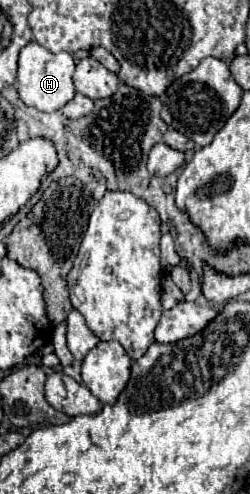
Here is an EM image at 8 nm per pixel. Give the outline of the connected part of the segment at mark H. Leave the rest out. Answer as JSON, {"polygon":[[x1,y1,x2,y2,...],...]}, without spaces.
{"polygon":[[30,41,26,47,22,47,20,51,20,61,18,61,18,81,16,81,16,89,20,99,30,105,36,107,38,111,58,111,62,109,76,93,74,83,72,83,72,75,74,75,74,59,70,53,62,51,62,53,52,53,48,49,44,49,42,45]]}

